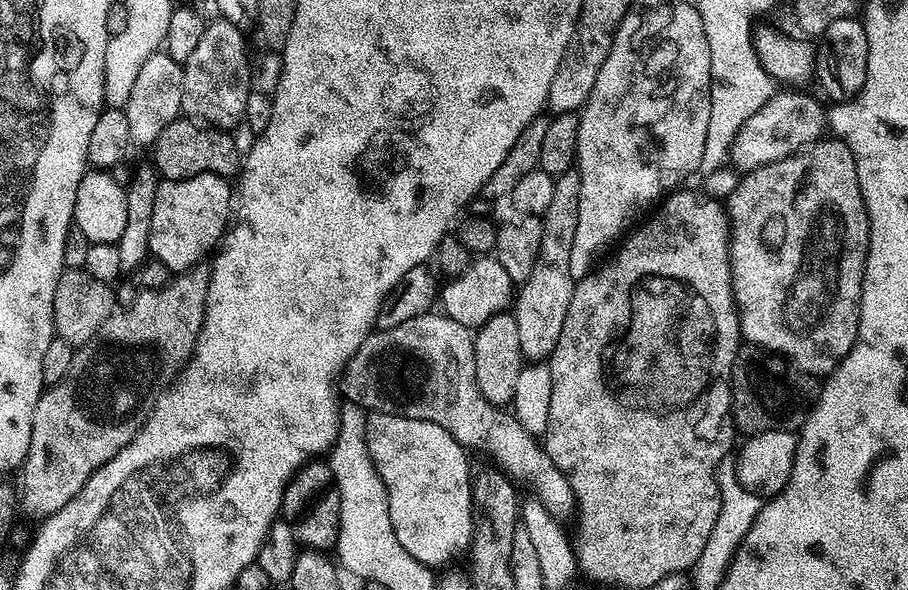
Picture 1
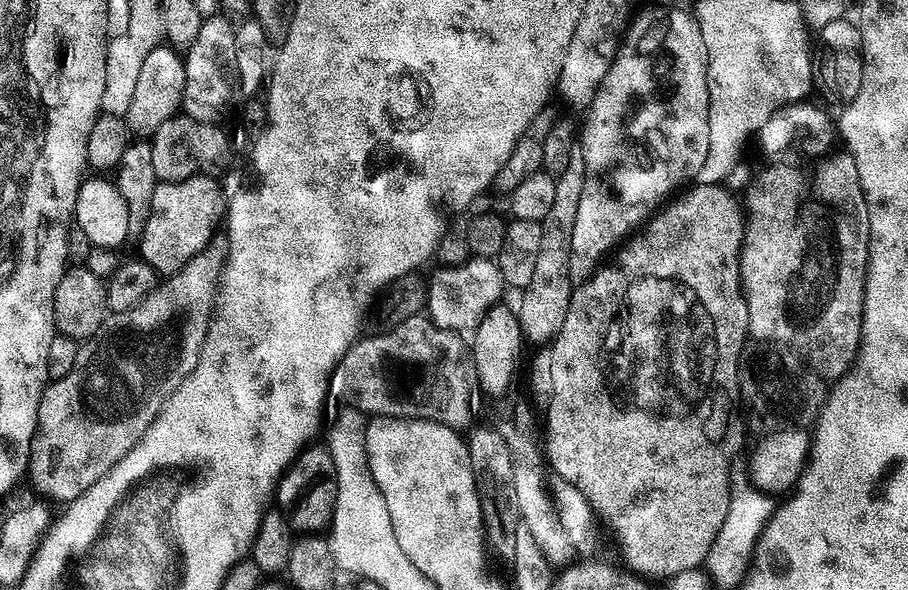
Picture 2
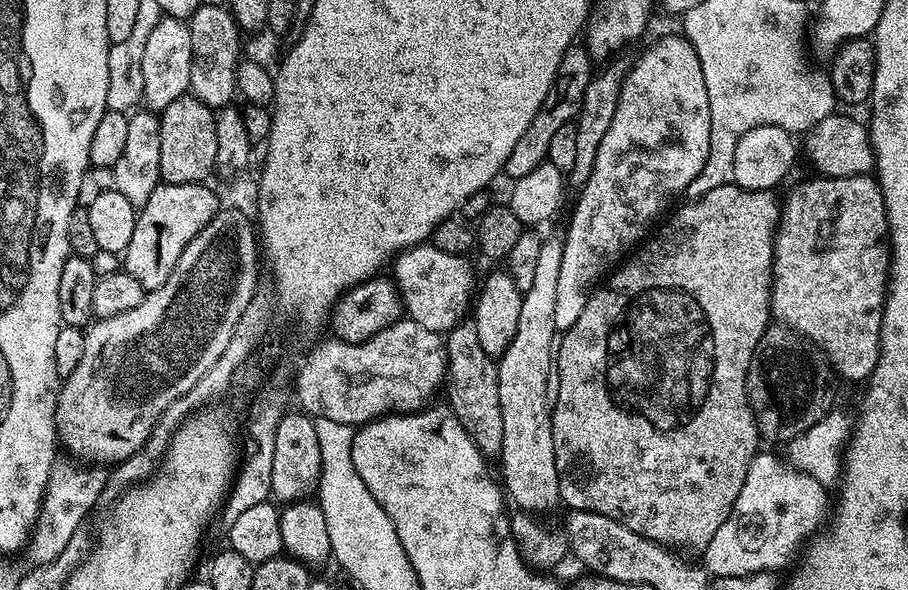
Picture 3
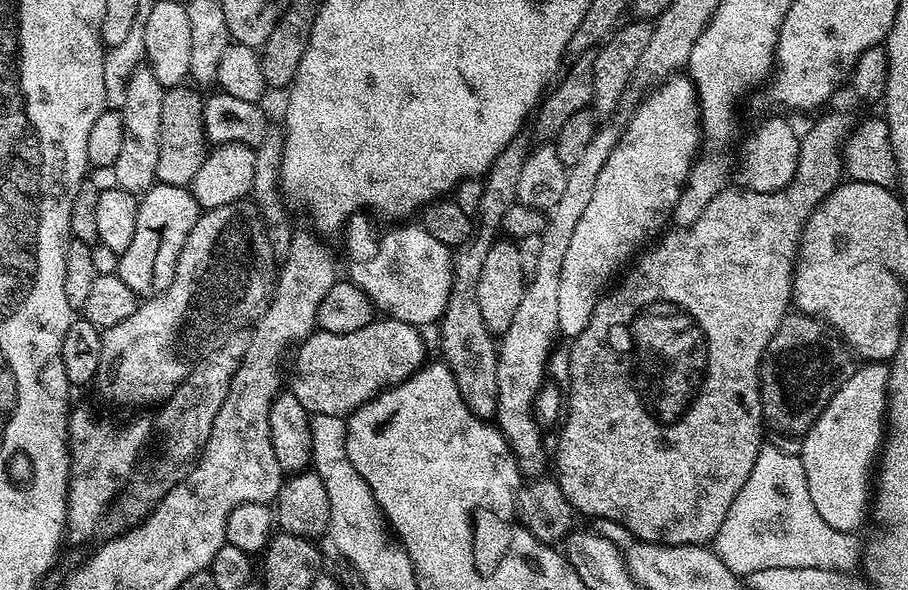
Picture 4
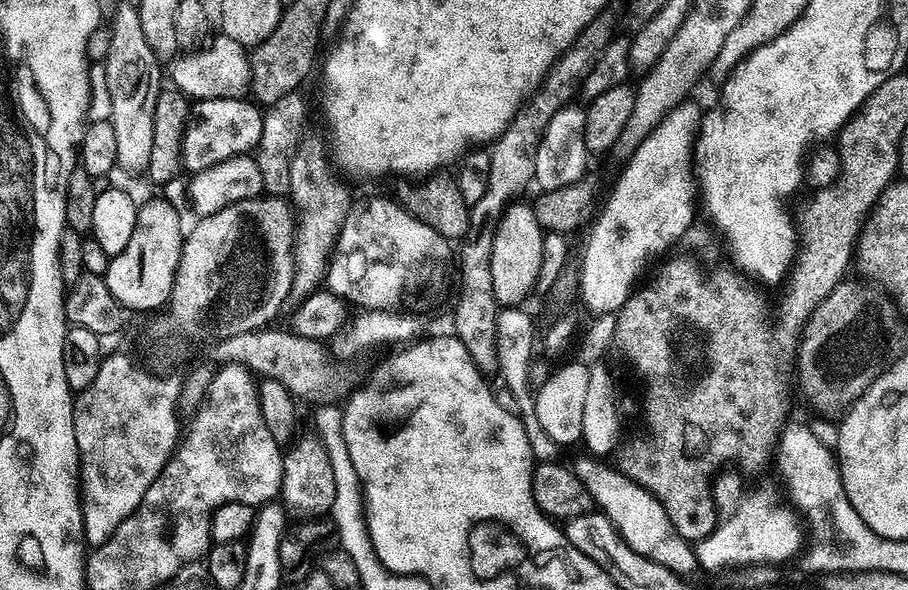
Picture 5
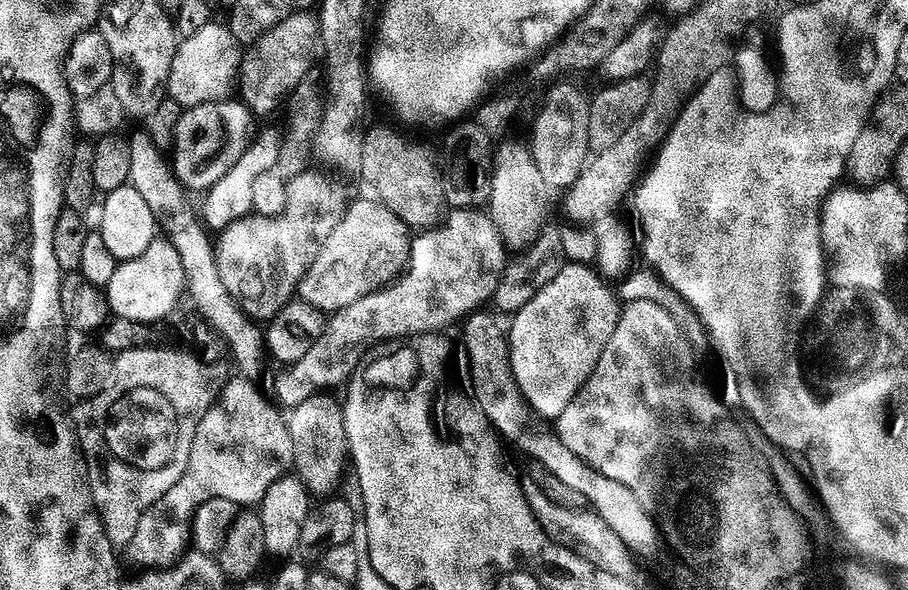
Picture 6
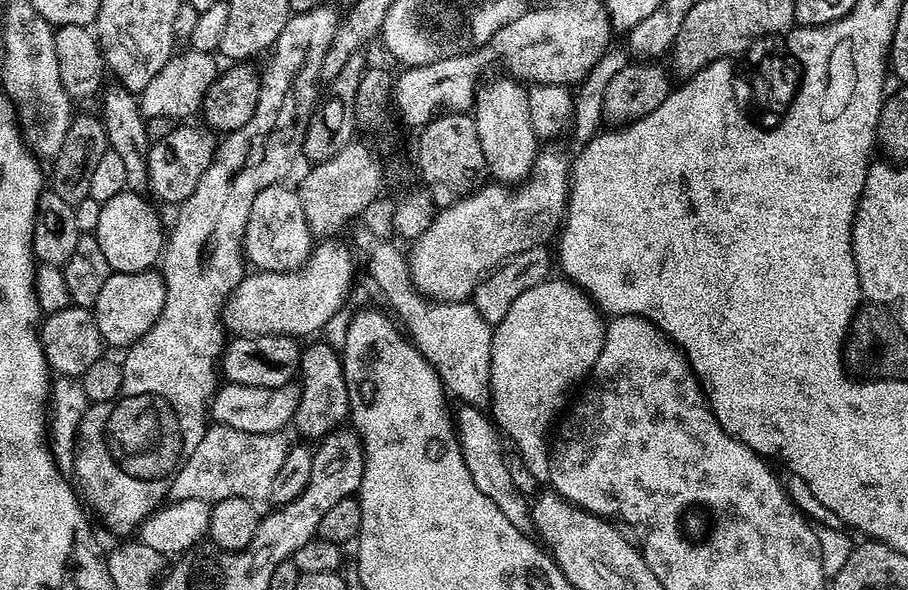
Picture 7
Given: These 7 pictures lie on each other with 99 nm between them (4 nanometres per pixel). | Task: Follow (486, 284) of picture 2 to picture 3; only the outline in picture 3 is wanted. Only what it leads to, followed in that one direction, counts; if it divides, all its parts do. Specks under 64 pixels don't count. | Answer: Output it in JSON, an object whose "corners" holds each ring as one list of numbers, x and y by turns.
{"corners":[[431,244,416,245,407,251,400,253,395,259,394,274,392,274,394,282,400,289,400,297,404,299,404,306,409,319,430,331,444,334,452,331,457,324,461,323,462,316,460,311,464,307,471,305,476,281,474,282,474,274,470,260,465,256,446,254,445,251,438,250]]}

